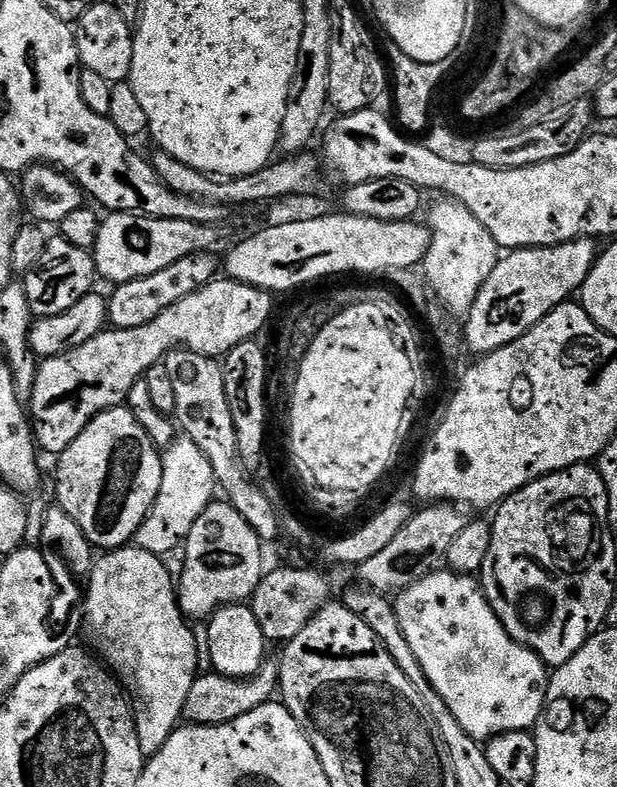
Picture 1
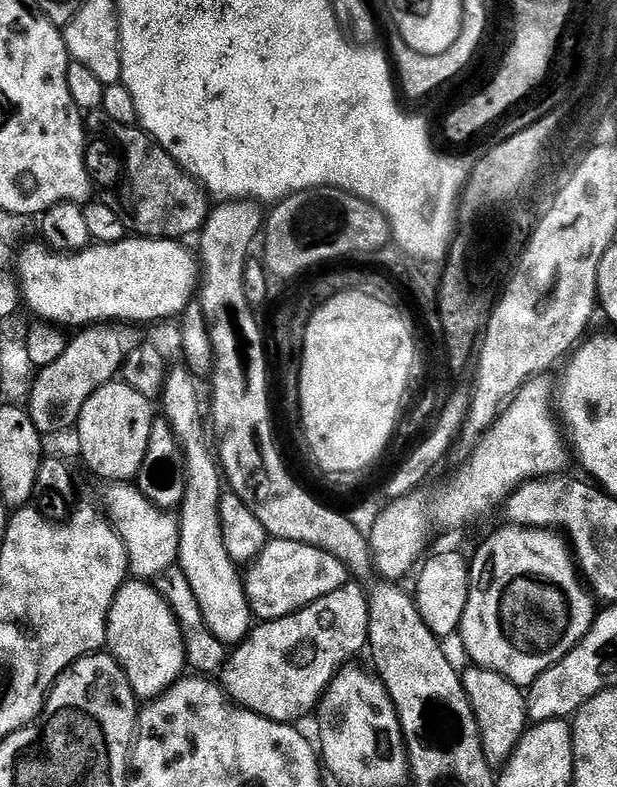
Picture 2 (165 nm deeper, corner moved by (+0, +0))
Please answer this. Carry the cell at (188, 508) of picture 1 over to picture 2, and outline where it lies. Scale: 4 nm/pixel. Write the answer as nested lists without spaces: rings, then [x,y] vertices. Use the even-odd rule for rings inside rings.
[[[116,482],[108,492],[106,515],[122,538],[131,575],[145,582],[155,581],[180,559],[180,522],[171,511],[164,511],[144,497],[132,482]]]

